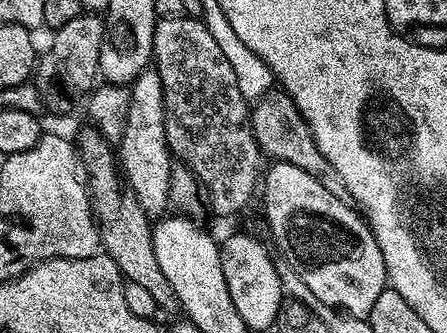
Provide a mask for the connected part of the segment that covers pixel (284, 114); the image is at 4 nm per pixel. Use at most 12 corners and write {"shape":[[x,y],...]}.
{"shape":[[284,91],[264,93],[248,122],[266,158],[315,175],[350,200]]}

